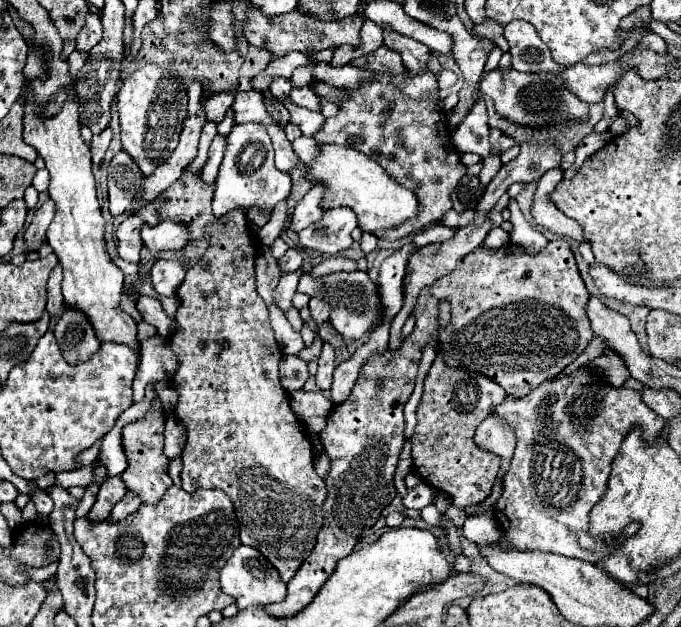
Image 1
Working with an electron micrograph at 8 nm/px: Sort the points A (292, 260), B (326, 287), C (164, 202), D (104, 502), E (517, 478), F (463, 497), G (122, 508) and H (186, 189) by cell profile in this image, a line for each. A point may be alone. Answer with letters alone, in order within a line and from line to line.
A
B
C H
D
E
F
G

